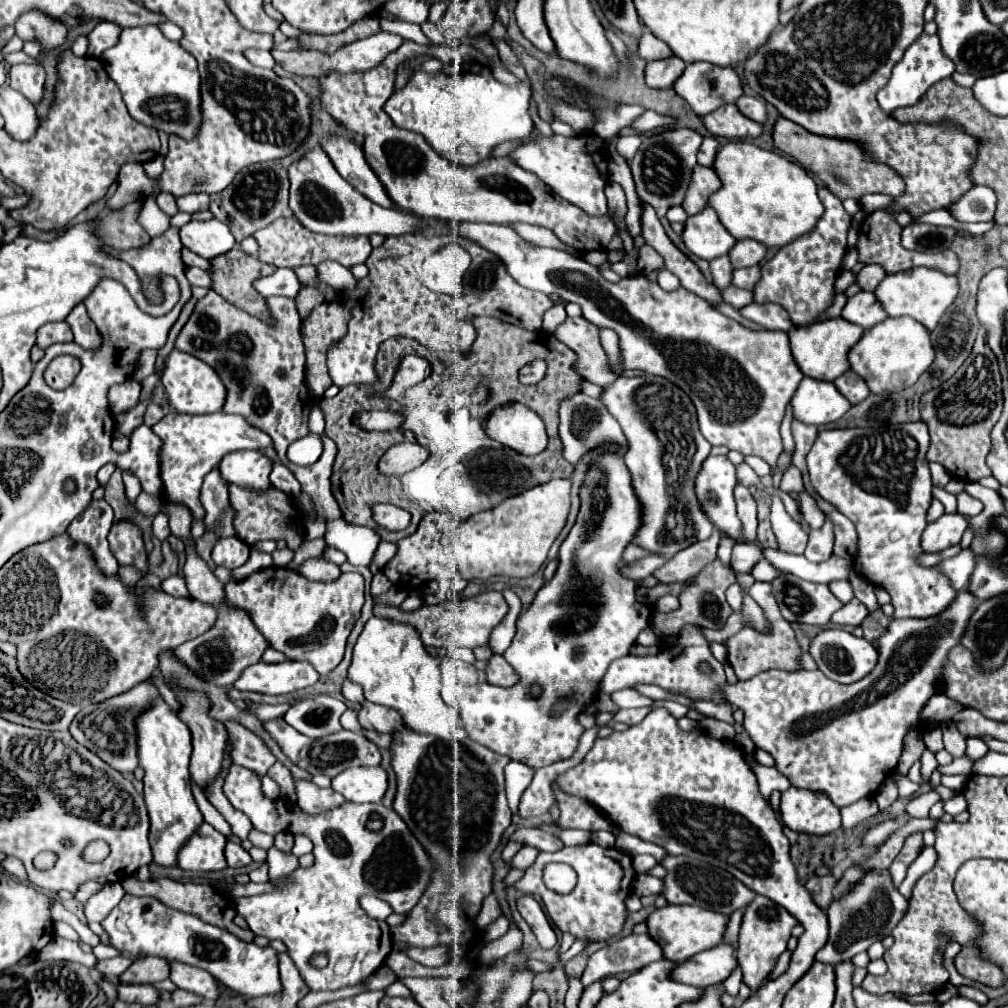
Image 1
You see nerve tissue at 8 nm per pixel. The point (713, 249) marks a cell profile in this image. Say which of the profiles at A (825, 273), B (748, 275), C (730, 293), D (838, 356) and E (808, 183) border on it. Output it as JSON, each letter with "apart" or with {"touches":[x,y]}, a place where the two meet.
{"A":"apart","B":"apart","C":"apart","D":"apart","E":{"touches":[721,223]}}

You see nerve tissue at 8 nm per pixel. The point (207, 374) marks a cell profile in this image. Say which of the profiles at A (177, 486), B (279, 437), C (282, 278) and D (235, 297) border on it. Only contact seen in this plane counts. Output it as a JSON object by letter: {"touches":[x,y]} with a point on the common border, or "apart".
{"A":{"touches":[203,413]},"B":{"touches":[211,367]},"C":"apart","D":"apart"}

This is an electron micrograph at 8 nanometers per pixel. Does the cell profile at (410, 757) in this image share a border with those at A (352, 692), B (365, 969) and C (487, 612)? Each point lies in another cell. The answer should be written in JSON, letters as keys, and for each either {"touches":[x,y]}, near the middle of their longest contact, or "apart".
{"A":{"touches":[358,684]},"B":{"touches":[422,848]},"C":{"touches":[403,624]}}

